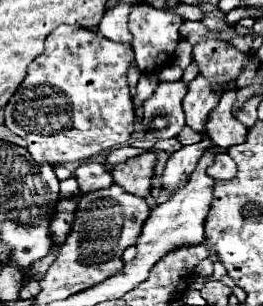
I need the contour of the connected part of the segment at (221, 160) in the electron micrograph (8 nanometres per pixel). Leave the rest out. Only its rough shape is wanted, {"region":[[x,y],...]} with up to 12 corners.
{"region":[[217,153],[207,175],[233,179],[237,167],[227,153]]}

